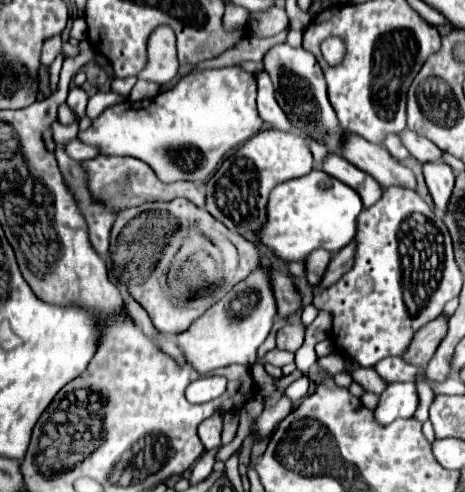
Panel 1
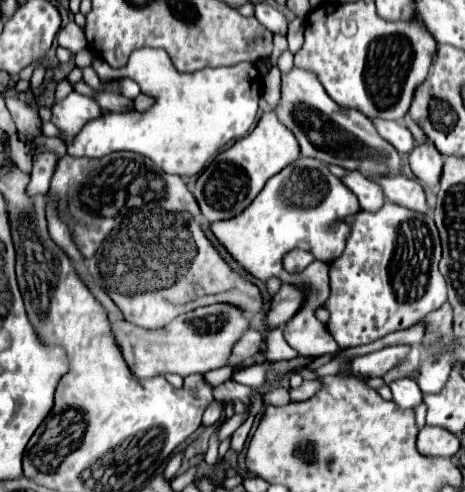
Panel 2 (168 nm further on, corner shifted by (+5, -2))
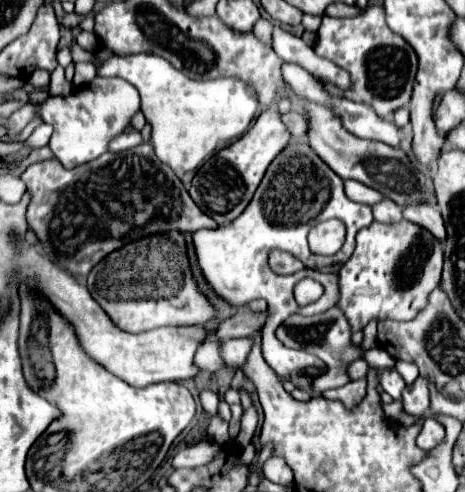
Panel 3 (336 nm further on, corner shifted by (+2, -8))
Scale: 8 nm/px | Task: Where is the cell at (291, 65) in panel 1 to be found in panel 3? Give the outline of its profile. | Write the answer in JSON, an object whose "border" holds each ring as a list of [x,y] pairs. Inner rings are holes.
{"border":[[[301,98],[301,102],[309,122],[307,144],[327,166],[331,166],[337,172],[337,176],[341,176],[343,180],[353,178],[357,182],[363,182],[365,186],[379,190],[383,196],[391,198],[399,206],[413,204],[415,200],[429,200],[425,194],[425,174],[413,168],[413,164],[409,162],[403,150],[387,146],[383,142],[357,138],[355,134],[345,130],[343,122],[331,108],[325,108],[323,104],[317,104],[305,98]]]}

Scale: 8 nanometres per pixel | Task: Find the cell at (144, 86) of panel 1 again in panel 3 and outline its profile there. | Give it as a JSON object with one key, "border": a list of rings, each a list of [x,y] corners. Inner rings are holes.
{"border":[[[95,76],[87,86],[75,90],[69,96],[49,96],[45,102],[29,102],[15,110],[9,116],[7,134],[19,134],[31,120],[41,118],[45,124],[55,128],[51,136],[51,150],[55,158],[65,164],[65,168],[75,168],[89,160],[95,160],[99,154],[107,152],[111,136],[123,132],[129,126],[131,116],[139,110],[139,92],[123,78],[101,78]]]}

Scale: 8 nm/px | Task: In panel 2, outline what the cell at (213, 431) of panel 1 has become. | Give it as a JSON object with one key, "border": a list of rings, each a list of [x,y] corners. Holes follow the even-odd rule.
{"border":[[[212,400],[212,402],[208,404],[208,408],[206,408],[206,412],[204,412],[202,424],[204,424],[204,426],[214,426],[214,424],[220,422],[220,418],[222,418],[222,402]]]}

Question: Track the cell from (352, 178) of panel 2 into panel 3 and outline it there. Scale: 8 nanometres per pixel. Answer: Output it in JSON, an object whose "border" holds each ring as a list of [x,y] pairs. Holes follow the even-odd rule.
{"border":[[[383,198],[381,202],[373,204],[371,208],[373,208],[375,220],[379,220],[379,222],[399,222],[399,220],[403,218],[403,216],[401,216],[401,206],[395,204],[395,202],[389,200],[389,198]]]}

